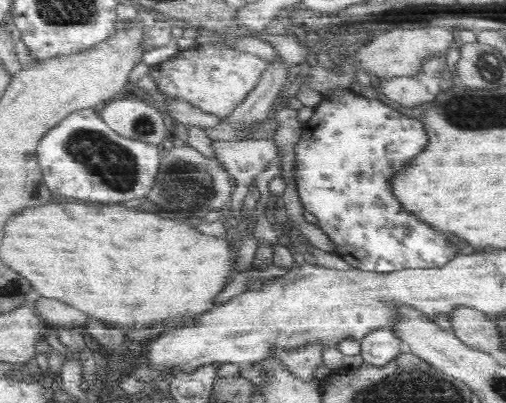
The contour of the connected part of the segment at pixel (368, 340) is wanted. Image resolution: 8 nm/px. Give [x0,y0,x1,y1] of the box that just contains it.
[359,328,405,366]

